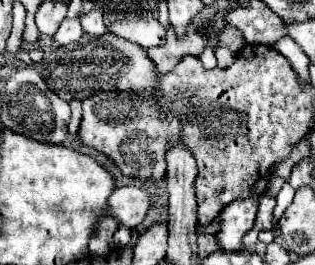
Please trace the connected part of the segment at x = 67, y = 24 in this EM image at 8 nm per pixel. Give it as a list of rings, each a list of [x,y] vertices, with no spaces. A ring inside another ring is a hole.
[[[75,17],[75,19],[63,19],[59,31],[53,35],[53,41],[59,43],[59,45],[69,45],[69,43],[79,41],[81,35],[83,35],[83,31],[81,31],[79,17]]]

